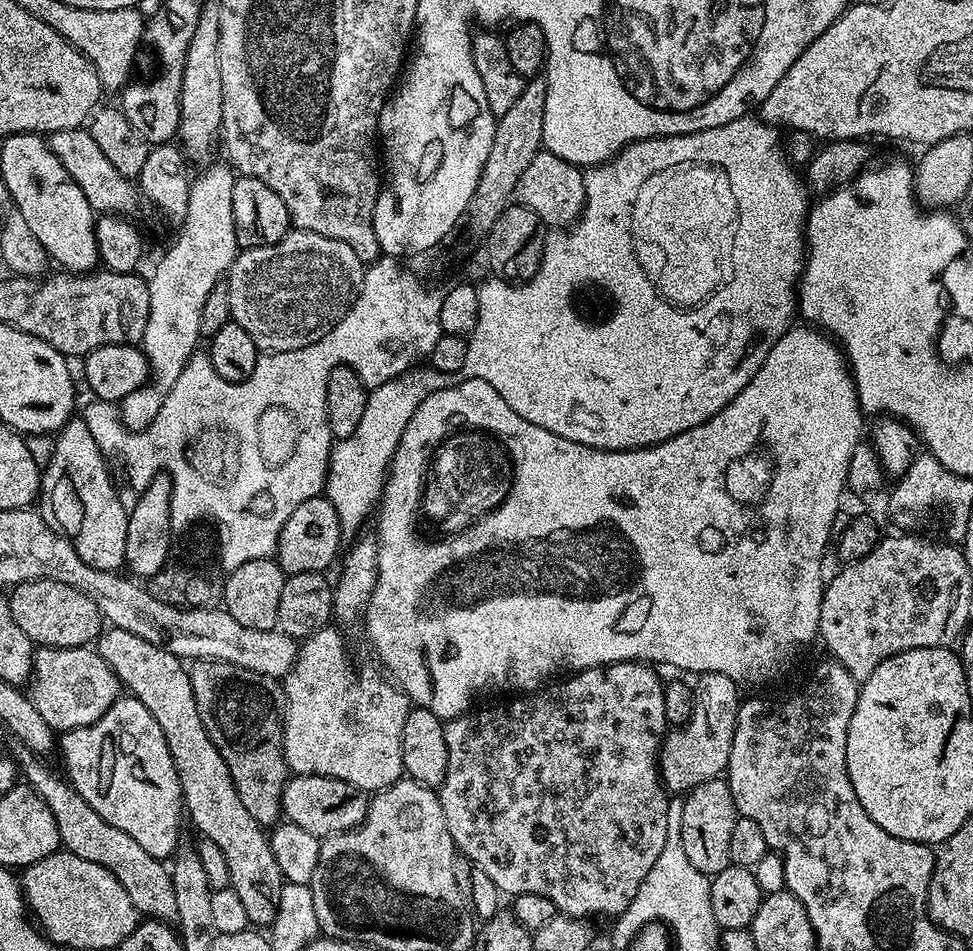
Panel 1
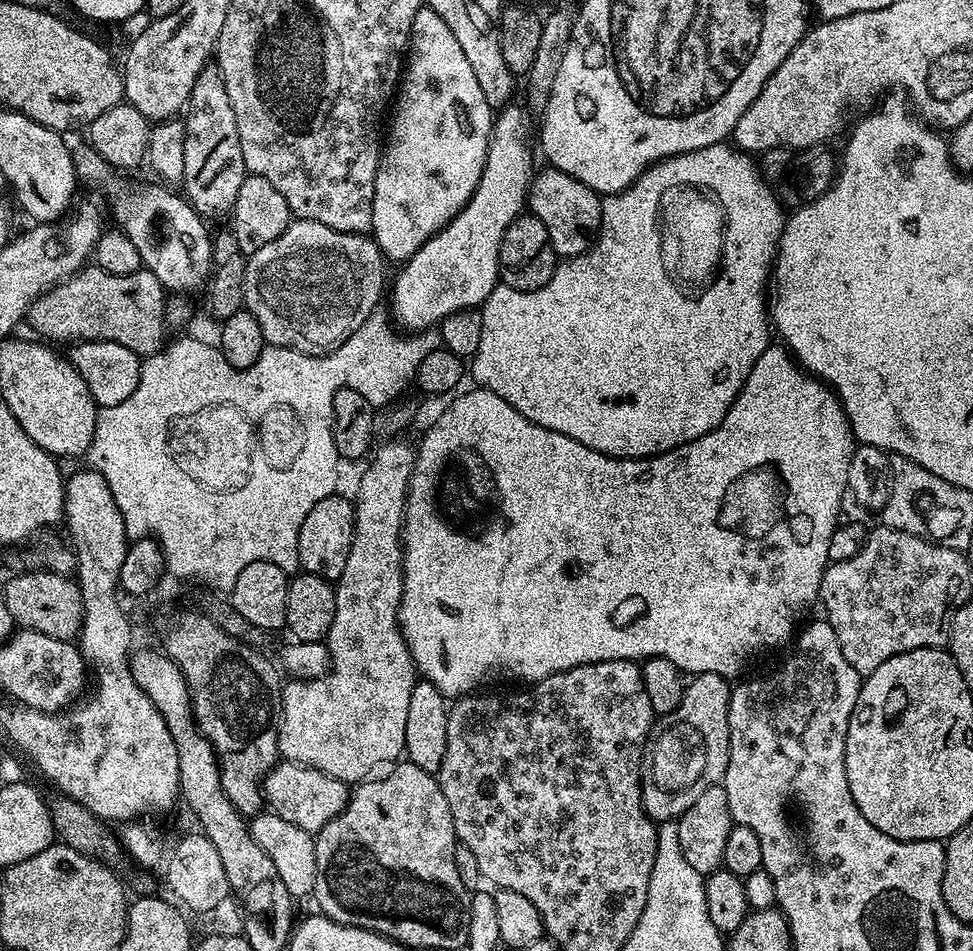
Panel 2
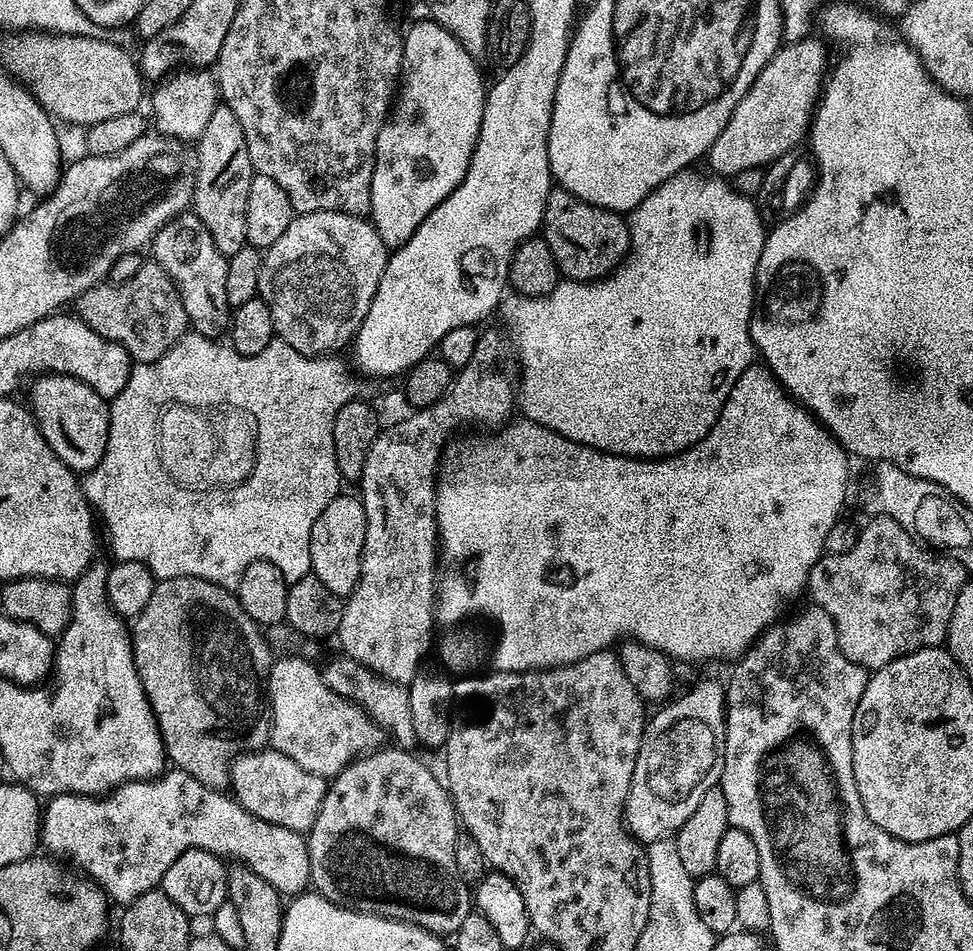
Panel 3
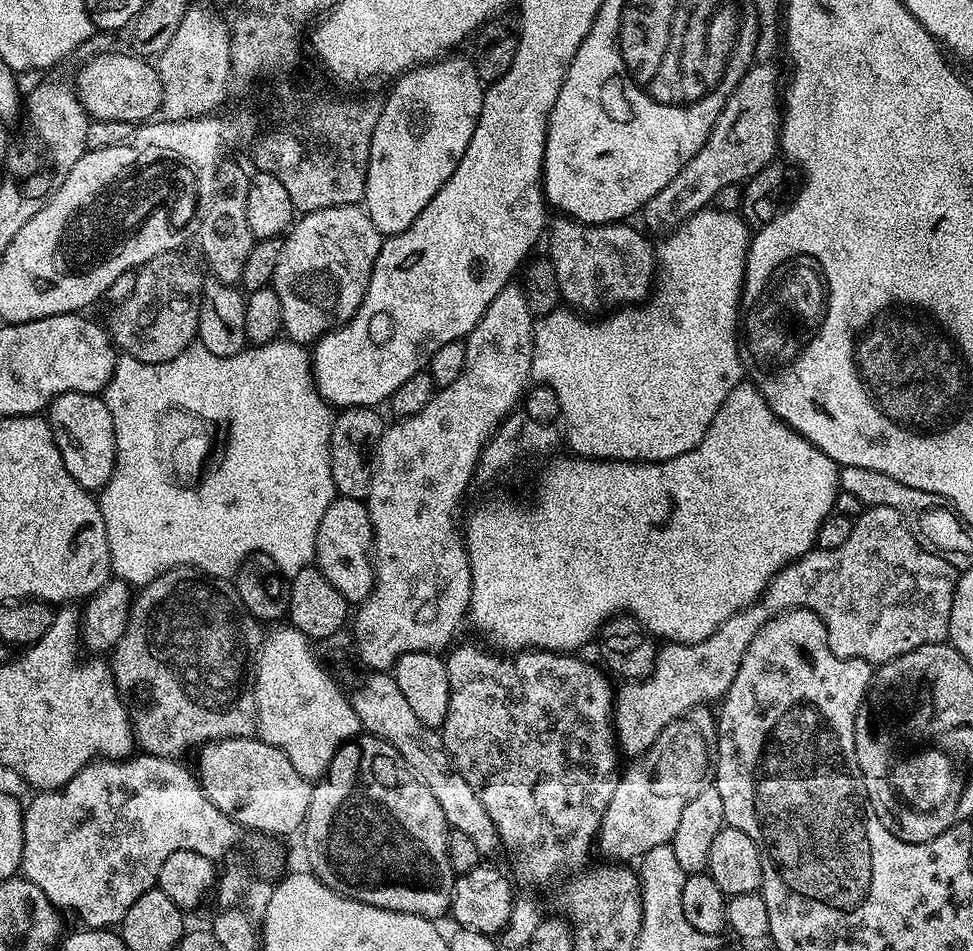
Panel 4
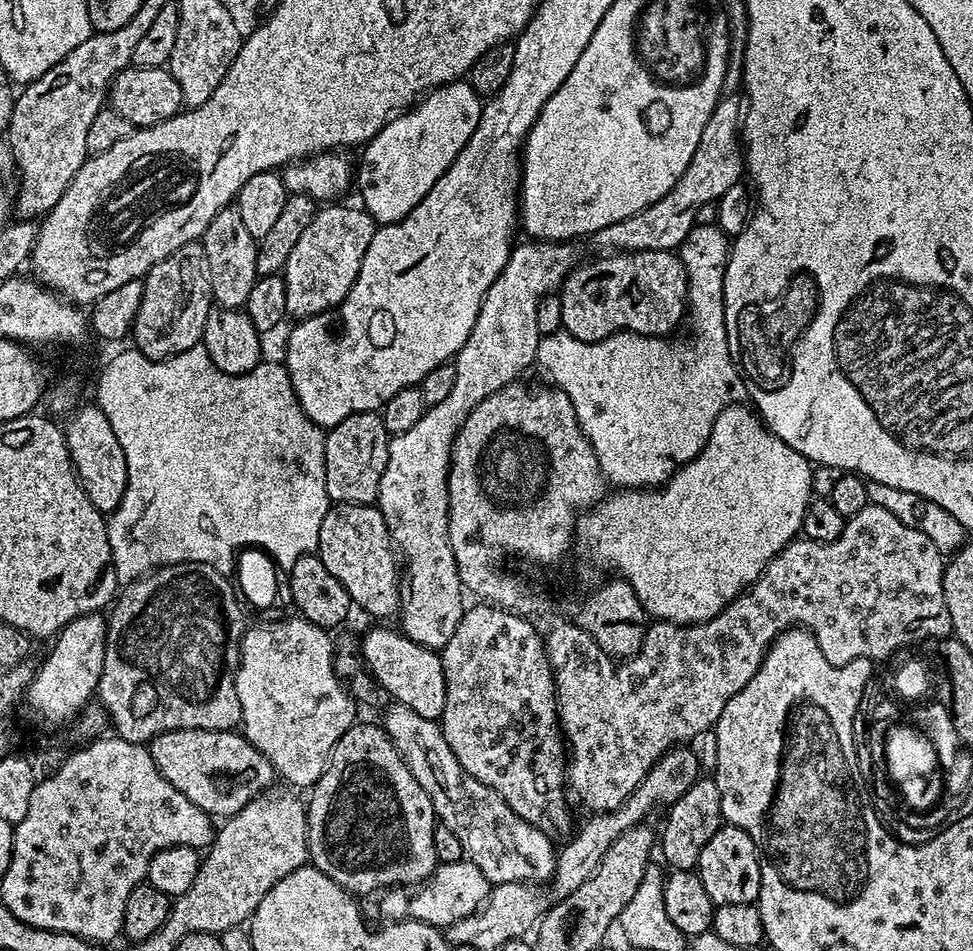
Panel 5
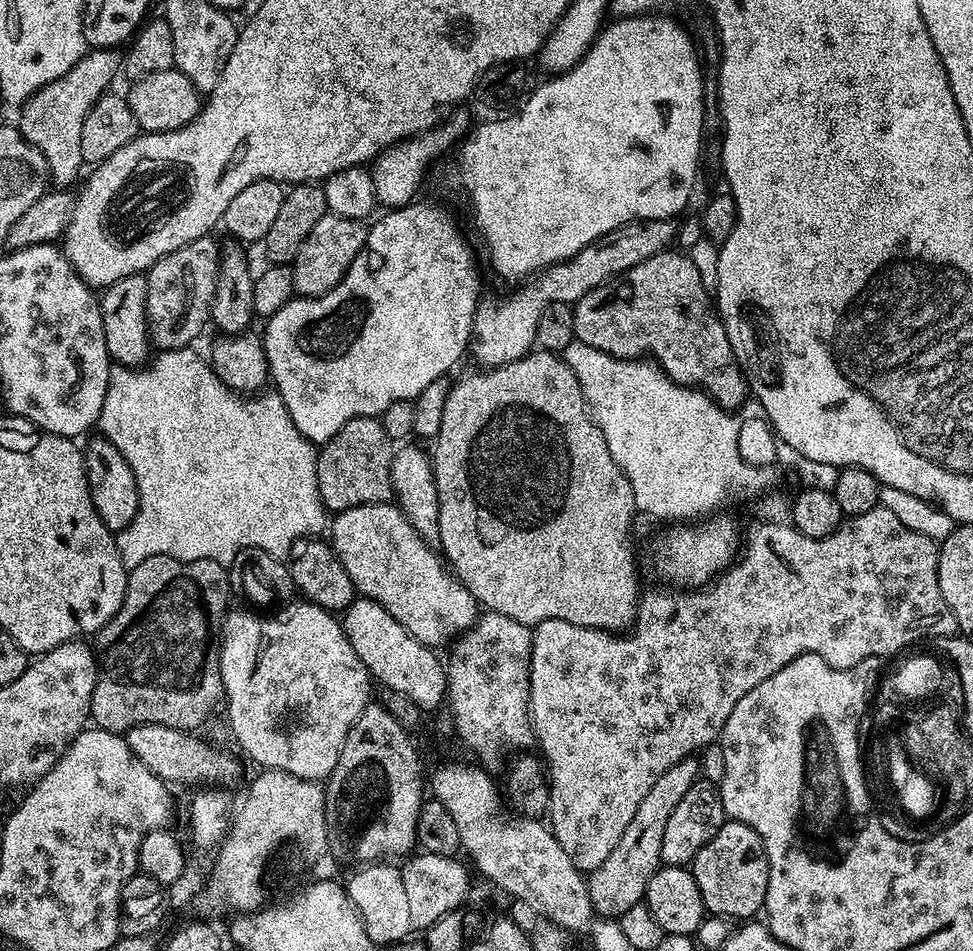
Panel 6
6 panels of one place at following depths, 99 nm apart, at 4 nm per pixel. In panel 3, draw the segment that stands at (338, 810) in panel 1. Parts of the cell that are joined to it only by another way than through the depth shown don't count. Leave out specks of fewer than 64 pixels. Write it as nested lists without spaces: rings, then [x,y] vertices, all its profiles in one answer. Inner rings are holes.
[[[275,750],[246,752],[232,761],[230,792],[234,799],[250,814],[262,818],[262,822],[274,822],[274,826],[286,826],[286,830],[294,830],[306,834],[314,826],[314,818],[318,818],[318,810],[322,810],[322,798],[326,798],[329,781],[318,774],[310,774],[310,770],[302,770],[294,758],[286,758],[286,754]]]

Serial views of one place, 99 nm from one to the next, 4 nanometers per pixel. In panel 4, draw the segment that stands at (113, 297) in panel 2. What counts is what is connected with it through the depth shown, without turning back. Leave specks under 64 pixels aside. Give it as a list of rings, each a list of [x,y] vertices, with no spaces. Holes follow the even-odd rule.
[[[175,251],[162,254],[150,262],[146,262],[136,272],[134,291],[130,298],[126,298],[121,304],[115,305],[106,319],[106,327],[111,335],[113,344],[125,356],[138,358],[138,362],[157,364],[158,362],[170,362],[170,358],[178,358],[182,350],[194,343],[197,339],[198,318],[200,317],[200,301],[202,289],[206,283],[205,277],[200,277],[200,272],[188,260],[183,260]]]

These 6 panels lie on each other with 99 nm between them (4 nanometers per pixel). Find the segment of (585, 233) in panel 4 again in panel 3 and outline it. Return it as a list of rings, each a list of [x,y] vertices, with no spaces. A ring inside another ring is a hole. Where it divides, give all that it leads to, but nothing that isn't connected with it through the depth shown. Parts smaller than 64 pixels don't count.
[[[559,186],[553,187],[552,193],[546,198],[542,239],[550,246],[556,268],[566,280],[599,280],[611,274],[625,260],[630,247],[628,223],[621,213],[599,208],[590,202],[582,202]]]

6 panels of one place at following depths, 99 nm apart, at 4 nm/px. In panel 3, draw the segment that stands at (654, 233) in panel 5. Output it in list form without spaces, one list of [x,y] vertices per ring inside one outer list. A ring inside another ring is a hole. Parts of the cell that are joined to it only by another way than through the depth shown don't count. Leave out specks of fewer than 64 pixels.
[[[805,38],[780,47],[770,62],[762,66],[742,102],[734,106],[730,122],[726,122],[722,134],[714,138],[714,146],[710,146],[706,157],[706,163],[717,177],[733,178],[739,171],[751,167],[764,168],[782,154],[799,149],[803,140],[805,143],[830,68],[825,41],[812,39]]]

